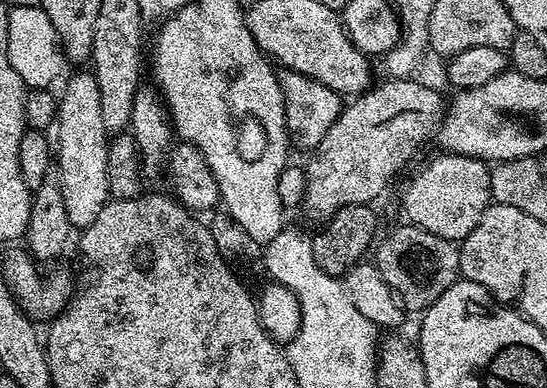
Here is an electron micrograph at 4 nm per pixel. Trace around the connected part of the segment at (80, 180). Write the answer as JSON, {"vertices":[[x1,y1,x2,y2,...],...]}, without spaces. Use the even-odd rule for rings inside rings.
{"vertices":[[93,73,74,74,61,95,56,119,56,169,64,188,64,208,71,227,85,228,100,216,106,203,111,201,108,188,108,148,111,139,104,128,100,112,100,88]]}

